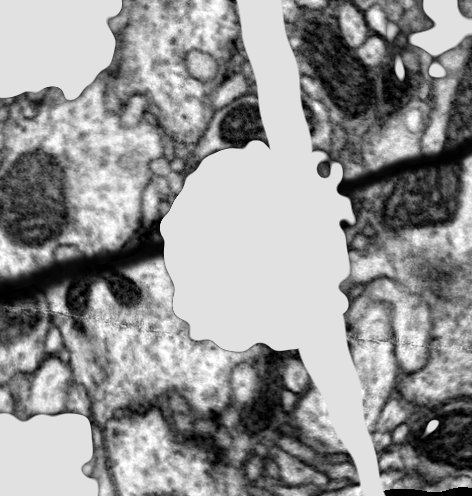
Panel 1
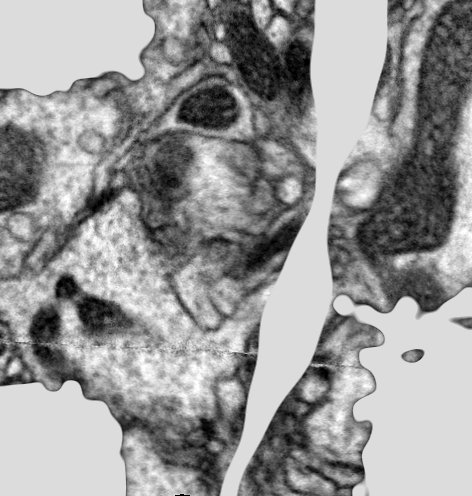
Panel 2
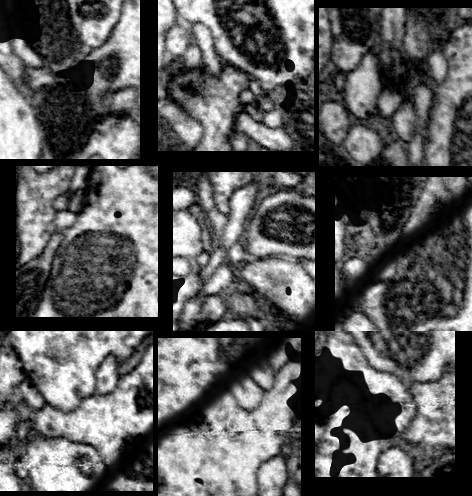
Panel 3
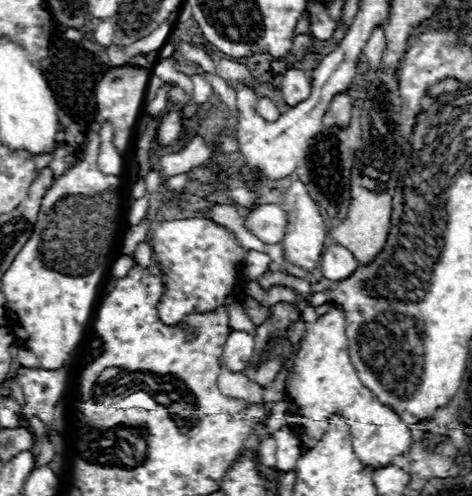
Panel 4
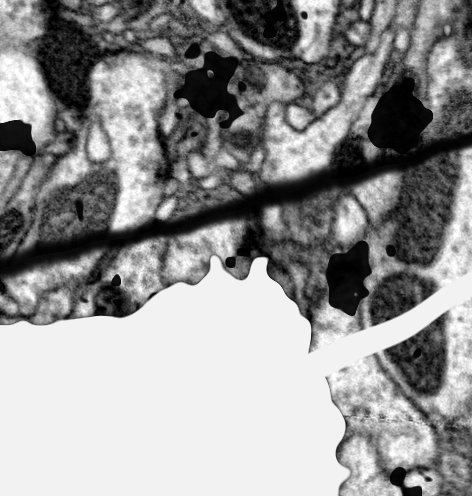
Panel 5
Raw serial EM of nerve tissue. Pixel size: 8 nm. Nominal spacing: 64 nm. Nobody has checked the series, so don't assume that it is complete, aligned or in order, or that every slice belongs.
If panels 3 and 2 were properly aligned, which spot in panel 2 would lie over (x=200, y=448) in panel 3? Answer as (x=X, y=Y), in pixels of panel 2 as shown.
(x=157, y=363)

